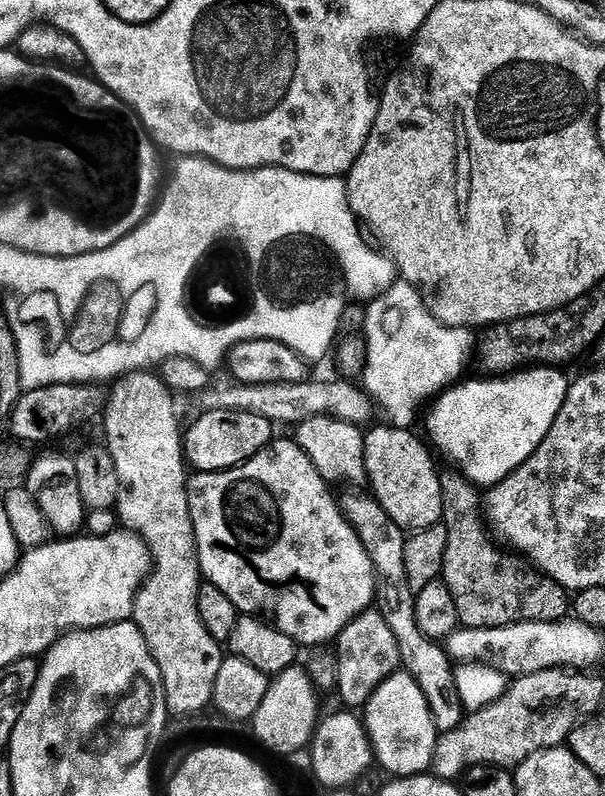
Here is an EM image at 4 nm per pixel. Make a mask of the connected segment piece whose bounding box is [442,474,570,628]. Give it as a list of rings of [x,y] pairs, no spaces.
[[[459,474],[451,475],[443,477],[443,523],[448,529],[448,550],[442,580],[458,602],[461,625],[465,628],[501,628],[531,620],[554,624],[565,619],[570,612],[568,589],[544,575],[527,559],[501,547],[486,523],[481,489]]]

